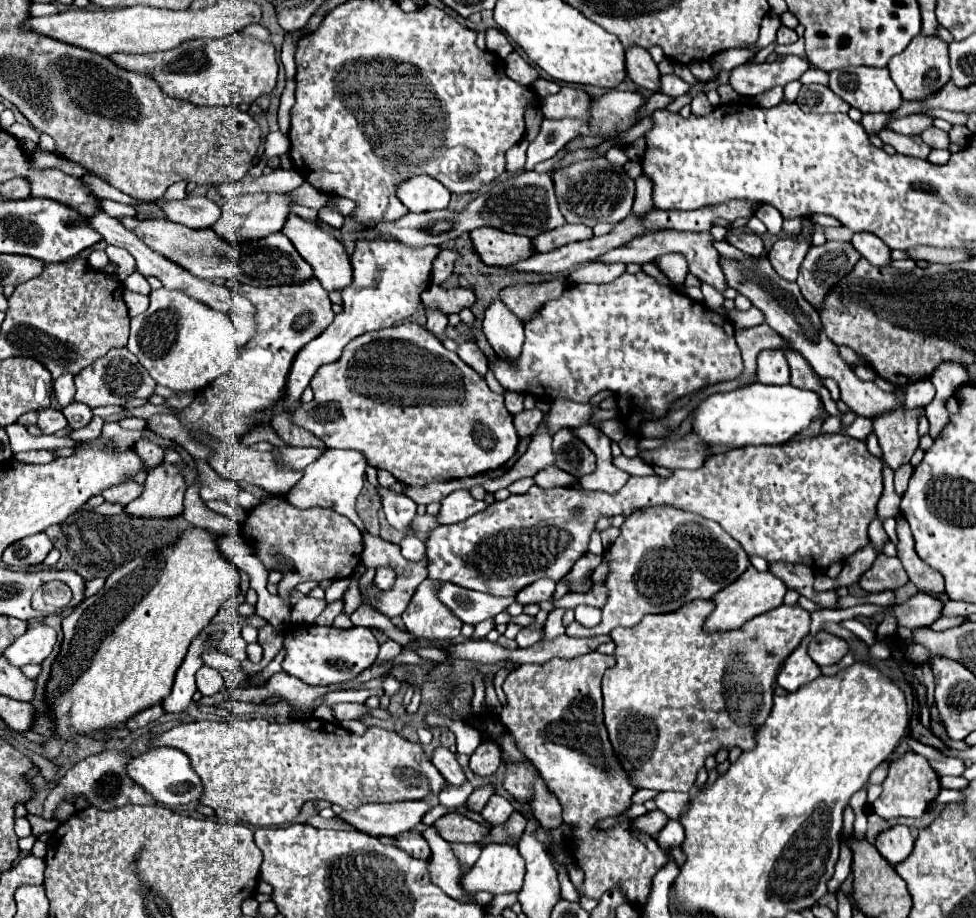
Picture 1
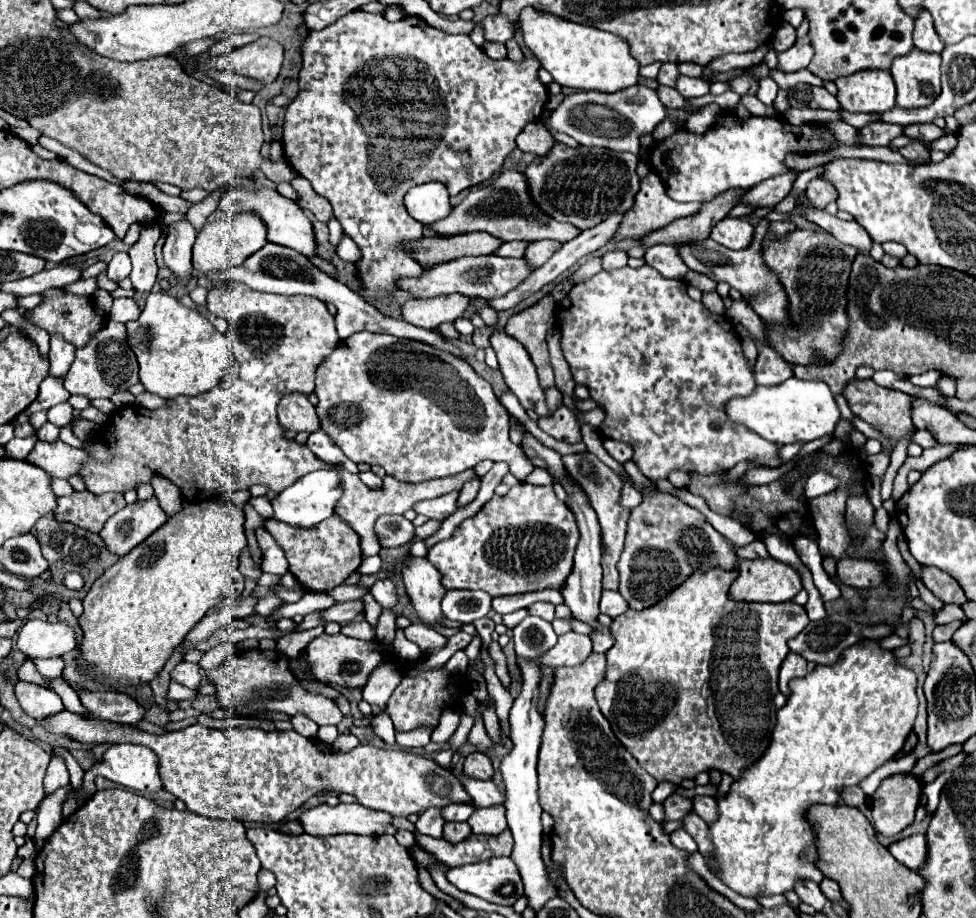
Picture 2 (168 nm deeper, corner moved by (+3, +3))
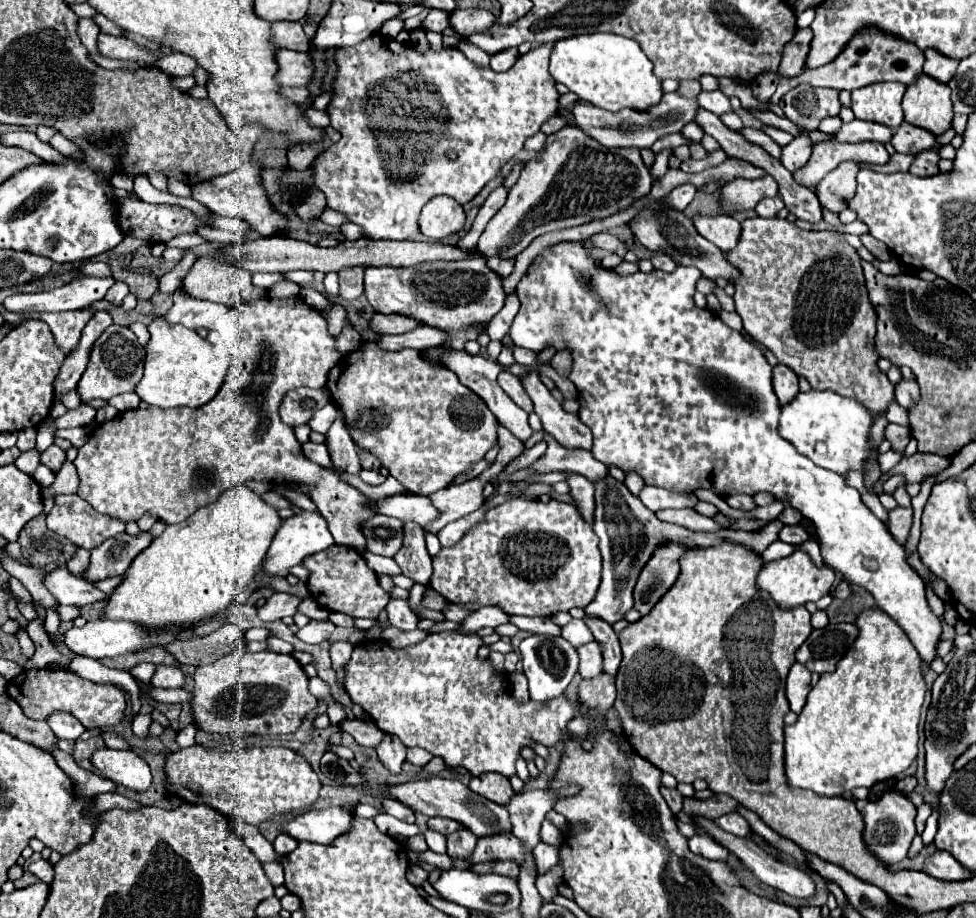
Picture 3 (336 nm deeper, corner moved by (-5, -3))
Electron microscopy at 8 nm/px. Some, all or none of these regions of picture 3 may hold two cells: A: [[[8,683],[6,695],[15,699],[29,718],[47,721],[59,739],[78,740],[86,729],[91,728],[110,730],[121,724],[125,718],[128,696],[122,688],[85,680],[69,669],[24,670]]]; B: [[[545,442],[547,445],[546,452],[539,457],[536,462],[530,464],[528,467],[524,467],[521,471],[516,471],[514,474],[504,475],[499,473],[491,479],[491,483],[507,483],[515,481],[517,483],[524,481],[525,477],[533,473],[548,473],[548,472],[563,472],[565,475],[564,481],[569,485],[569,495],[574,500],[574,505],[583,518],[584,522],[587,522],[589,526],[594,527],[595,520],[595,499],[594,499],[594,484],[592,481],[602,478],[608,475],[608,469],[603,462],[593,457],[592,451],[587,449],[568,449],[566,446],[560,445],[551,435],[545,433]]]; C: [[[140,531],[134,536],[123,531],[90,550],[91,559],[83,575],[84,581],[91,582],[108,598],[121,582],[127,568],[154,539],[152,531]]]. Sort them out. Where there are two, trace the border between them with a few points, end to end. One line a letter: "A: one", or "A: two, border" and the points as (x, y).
A: two, border (46, 720), (54, 710), (66, 710), (72, 713), (85, 729)
B: two, border (564, 473), (576, 472), (592, 480)
C: two, border (121, 577), (111, 576), (91, 582)

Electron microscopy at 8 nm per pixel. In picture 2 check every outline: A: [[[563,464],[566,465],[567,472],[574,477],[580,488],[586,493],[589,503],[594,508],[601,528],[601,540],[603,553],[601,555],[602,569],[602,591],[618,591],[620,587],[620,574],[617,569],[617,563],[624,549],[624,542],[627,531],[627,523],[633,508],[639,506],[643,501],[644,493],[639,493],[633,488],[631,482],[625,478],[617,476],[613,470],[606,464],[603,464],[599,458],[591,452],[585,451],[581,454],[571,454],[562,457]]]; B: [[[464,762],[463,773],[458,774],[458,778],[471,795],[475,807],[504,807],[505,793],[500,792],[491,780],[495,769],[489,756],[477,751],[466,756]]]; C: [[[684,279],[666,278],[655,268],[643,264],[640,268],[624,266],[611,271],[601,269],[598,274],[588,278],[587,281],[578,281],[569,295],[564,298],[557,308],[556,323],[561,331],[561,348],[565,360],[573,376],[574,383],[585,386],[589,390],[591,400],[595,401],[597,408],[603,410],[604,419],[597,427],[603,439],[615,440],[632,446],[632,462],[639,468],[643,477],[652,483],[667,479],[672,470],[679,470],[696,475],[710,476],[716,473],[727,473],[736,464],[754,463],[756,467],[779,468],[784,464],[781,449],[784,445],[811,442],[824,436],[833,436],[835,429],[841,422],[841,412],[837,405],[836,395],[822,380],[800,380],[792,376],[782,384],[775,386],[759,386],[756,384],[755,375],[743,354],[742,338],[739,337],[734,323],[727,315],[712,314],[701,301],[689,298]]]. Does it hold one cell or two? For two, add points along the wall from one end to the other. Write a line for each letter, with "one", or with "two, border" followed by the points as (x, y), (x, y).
A: two, border (621, 478), (622, 488), (618, 501), (631, 510)
B: two, border (463, 772), (469, 778), (490, 780)
C: two, border (757, 384), (748, 395), (733, 397), (726, 404), (725, 413), (763, 438), (782, 446)

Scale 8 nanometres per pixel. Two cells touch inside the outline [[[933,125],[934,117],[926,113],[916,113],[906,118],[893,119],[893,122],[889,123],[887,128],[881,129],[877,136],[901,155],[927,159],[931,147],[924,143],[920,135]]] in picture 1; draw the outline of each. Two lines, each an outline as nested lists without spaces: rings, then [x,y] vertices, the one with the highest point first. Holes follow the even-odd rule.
[[[926,113],[908,115],[906,118],[893,119],[887,129],[902,133],[902,135],[921,135],[934,125],[934,117]]]
[[[884,128],[877,133],[877,136],[884,144],[890,144],[901,155],[927,159],[931,151],[931,147],[924,143],[920,135],[902,135],[902,133]]]

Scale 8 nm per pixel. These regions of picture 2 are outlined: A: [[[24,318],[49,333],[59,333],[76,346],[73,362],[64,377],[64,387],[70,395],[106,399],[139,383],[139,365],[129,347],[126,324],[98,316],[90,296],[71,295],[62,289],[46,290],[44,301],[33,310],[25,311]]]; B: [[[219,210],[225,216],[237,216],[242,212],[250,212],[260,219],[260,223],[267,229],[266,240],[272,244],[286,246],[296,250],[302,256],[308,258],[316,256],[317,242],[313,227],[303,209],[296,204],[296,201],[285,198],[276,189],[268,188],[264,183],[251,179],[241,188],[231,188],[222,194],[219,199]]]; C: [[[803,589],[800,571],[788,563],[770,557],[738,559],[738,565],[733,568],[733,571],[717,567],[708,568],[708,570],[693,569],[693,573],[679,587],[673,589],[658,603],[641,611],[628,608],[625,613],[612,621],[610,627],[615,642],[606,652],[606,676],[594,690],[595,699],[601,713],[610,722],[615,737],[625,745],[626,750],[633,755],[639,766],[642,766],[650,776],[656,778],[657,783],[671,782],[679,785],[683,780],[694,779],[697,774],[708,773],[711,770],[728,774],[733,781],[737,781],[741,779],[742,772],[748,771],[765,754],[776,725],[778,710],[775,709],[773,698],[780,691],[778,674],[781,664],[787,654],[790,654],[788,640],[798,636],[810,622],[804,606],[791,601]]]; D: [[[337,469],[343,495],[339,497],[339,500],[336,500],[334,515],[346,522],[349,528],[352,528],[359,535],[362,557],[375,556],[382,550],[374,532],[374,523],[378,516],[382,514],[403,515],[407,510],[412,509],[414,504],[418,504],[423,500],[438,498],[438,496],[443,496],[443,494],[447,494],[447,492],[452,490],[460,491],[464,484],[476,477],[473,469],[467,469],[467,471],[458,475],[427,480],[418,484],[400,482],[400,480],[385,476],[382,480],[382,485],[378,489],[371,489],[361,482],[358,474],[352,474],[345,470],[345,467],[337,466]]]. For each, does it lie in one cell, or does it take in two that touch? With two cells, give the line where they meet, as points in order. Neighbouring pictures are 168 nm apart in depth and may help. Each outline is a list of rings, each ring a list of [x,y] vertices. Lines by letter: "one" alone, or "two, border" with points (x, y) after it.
A: two, border (106, 320), (83, 345), (76, 348)
B: one
C: two, border (737, 566), (738, 575), (731, 582), (728, 591), (733, 599), (744, 602), (790, 601)
D: one

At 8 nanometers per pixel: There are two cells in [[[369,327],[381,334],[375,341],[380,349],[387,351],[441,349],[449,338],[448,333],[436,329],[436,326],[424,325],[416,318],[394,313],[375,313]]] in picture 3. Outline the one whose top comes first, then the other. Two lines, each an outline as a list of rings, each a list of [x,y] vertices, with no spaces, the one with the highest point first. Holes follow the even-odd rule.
[[[375,313],[371,319],[370,328],[381,335],[398,335],[421,328],[424,322],[401,314]]]
[[[423,325],[421,328],[398,335],[381,335],[375,339],[380,349],[399,351],[401,349],[415,349],[418,351],[434,348],[443,348],[449,334],[436,329],[436,326]]]

